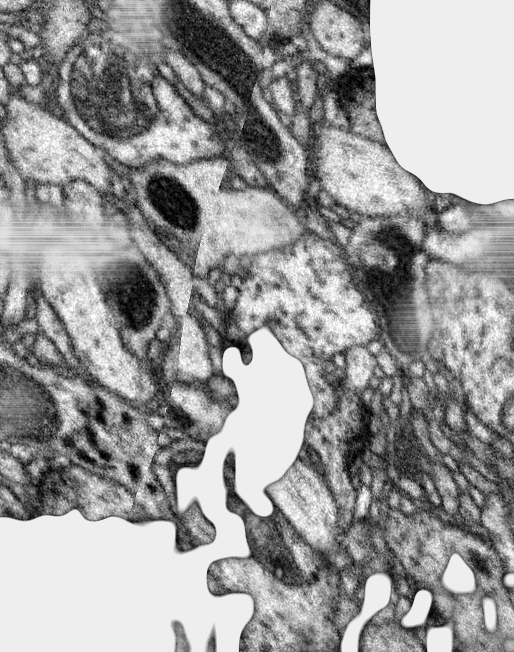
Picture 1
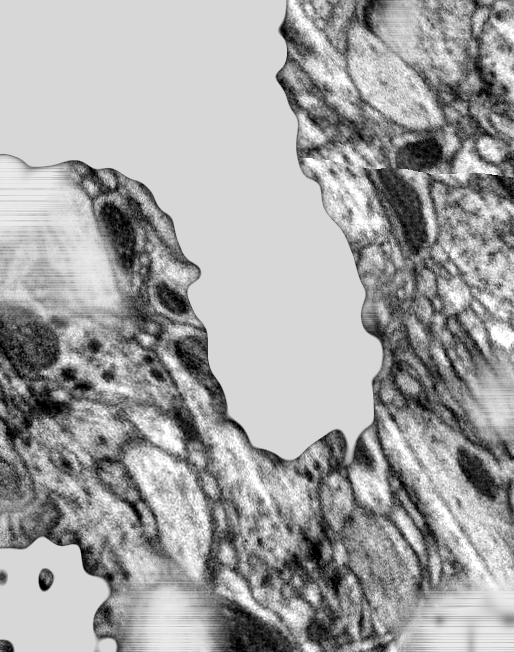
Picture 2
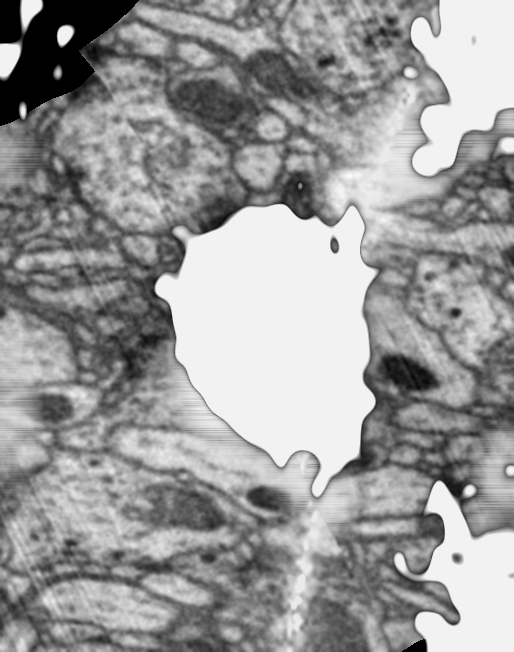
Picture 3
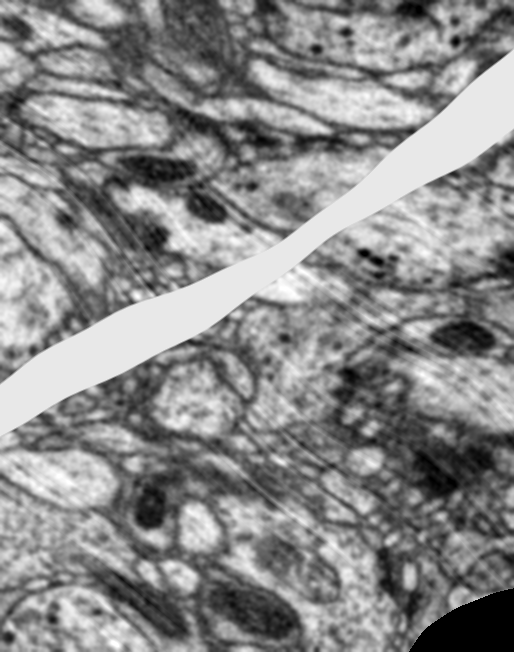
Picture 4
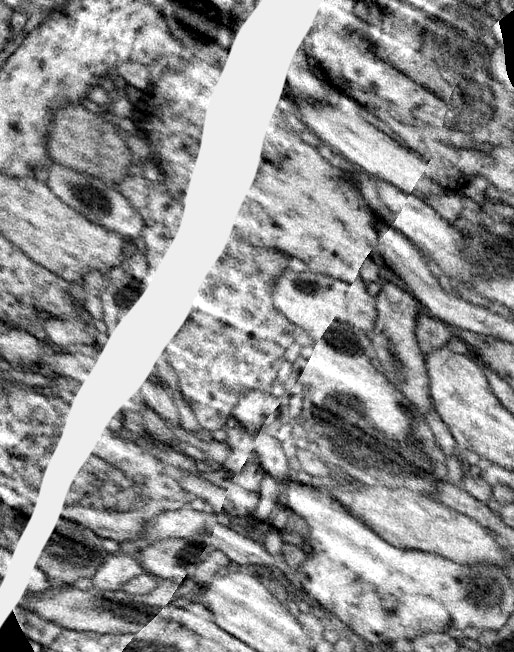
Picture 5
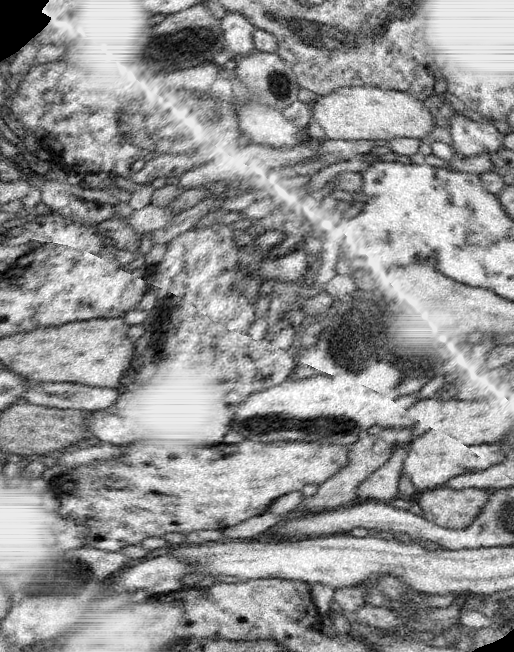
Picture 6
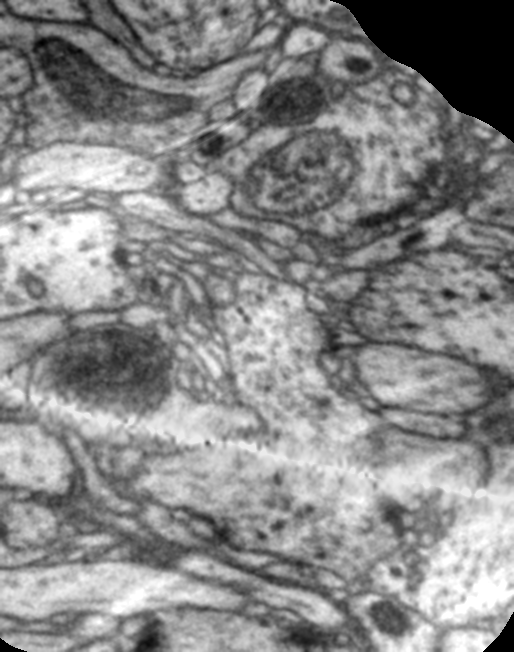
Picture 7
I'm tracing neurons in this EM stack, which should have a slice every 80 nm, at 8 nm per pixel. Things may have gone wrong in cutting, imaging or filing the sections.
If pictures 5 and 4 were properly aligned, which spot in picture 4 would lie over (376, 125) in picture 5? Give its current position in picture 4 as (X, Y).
(336, 77)

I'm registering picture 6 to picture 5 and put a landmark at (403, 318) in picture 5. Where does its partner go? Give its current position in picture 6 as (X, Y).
(354, 482)

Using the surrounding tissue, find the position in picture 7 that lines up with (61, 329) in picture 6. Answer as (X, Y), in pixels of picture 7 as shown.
(464, 359)

